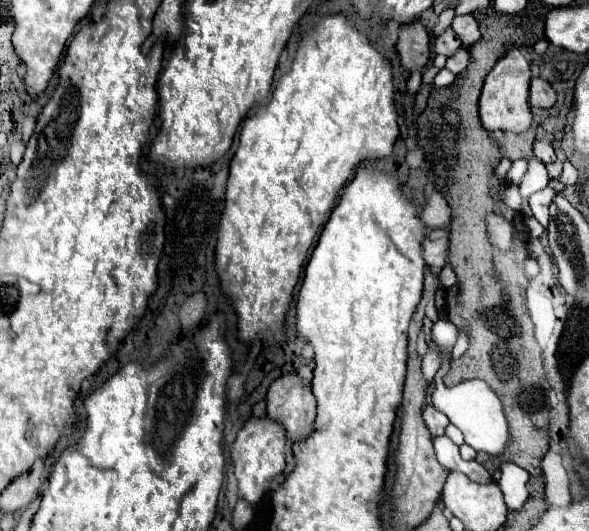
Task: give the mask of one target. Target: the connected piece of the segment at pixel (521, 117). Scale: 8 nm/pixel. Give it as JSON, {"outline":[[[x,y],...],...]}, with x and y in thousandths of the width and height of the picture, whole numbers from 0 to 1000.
{"outline":[[[868,92],[847,119],[830,134],[817,183],[813,183],[813,220],[827,247],[871,247],[888,250],[902,239],[902,205],[895,194],[902,156],[902,130],[895,107],[881,92]]]}

